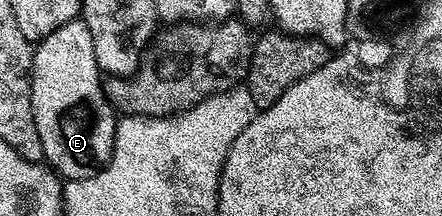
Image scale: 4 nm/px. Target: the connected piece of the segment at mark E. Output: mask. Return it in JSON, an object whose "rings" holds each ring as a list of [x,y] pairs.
{"rings":[[[82,18],[58,26],[32,53],[32,113],[42,138],[44,160],[61,177],[81,180],[107,164],[114,150],[118,113],[108,101],[94,58],[94,38]]]}

